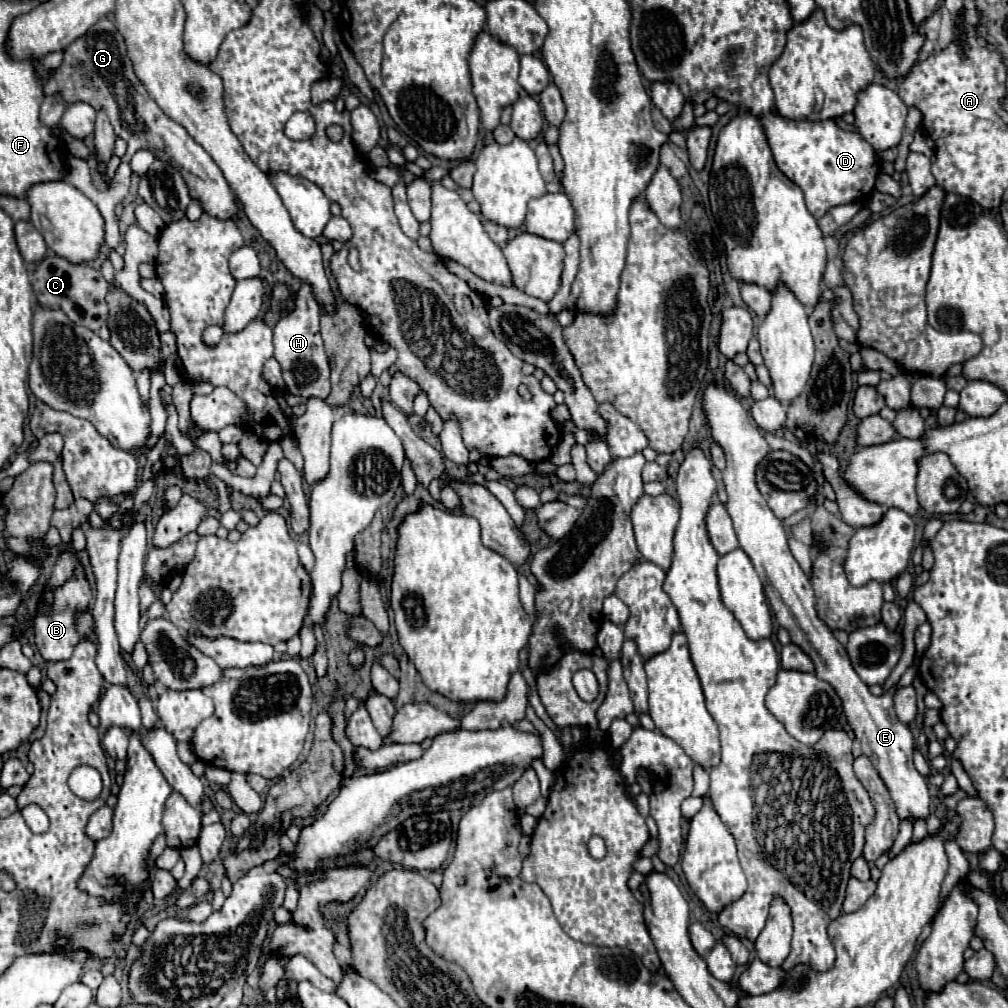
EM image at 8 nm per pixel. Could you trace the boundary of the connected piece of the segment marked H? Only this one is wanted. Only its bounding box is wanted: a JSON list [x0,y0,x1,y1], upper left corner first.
[273,284,329,396]

